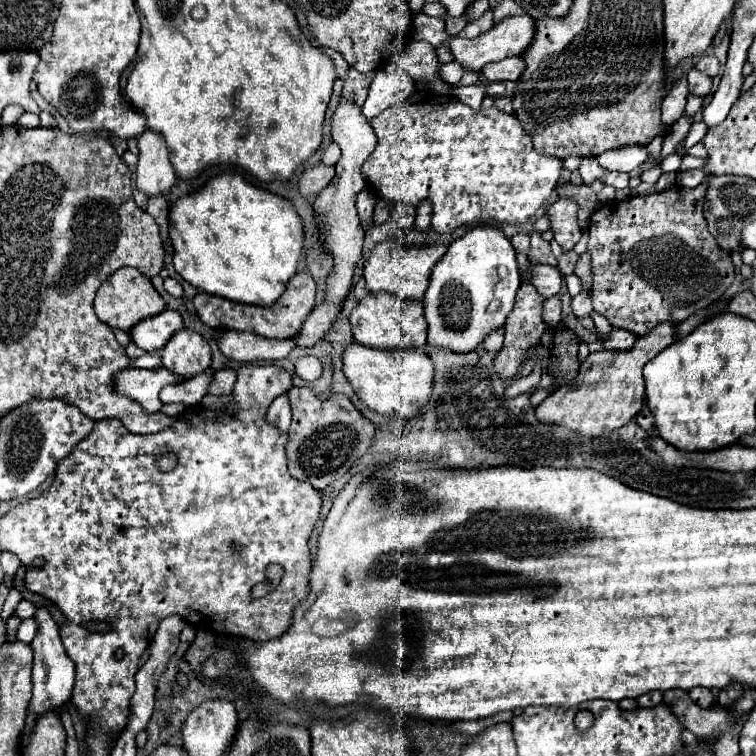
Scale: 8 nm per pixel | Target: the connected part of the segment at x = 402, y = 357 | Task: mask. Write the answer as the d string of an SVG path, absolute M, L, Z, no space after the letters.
M351 342L343 352L343 372L359 400L381 416L411 420L431 408L435 390L435 368L423 350L373 350Z

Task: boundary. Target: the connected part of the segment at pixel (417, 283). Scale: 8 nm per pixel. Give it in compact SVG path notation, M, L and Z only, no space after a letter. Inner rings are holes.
M383 242L373 248L369 260L363 264L363 278L367 282L369 294L389 292L397 298L407 300L421 300L429 288L431 272L435 264L443 258L445 246L431 246L431 248L411 248L403 250L397 242Z

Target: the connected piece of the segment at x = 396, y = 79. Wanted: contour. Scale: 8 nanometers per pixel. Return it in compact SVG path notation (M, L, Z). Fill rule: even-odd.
M387 64L377 70L375 80L371 82L369 96L363 104L365 116L377 116L387 106L403 102L413 94L415 86L411 86L411 78L399 70L395 64Z

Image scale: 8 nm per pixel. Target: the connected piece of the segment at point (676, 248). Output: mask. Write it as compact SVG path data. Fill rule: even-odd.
M703 178L703 182L695 188L683 188L675 184L669 190L655 192L645 198L631 196L623 202L613 200L593 212L587 246L593 268L591 298L593 308L605 316L613 328L623 328L643 336L659 322L679 324L719 300L733 284L735 270L731 264L731 254L717 246L715 238L707 230L707 220L703 216L707 180L709 178Z

